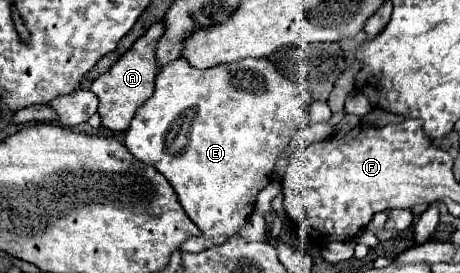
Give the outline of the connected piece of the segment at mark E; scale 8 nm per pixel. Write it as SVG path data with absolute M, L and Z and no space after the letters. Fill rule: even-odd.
M179 57L157 73L155 91L135 111L125 135L125 147L139 161L153 165L171 183L183 211L201 229L201 237L185 241L181 247L183 251L205 251L223 245L229 237L239 233L253 213L257 193L269 183L277 157L291 141L297 127L309 123L311 103L311 93L301 83L277 73L267 59L249 57L247 63L195 69Z

